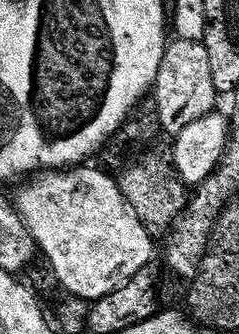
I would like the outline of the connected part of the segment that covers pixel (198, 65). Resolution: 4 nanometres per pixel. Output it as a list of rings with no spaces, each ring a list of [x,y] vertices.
[[[200,38],[197,39],[177,39],[168,44],[161,58],[161,65],[156,81],[151,88],[151,99],[157,102],[155,119],[162,132],[170,131],[170,136],[177,136],[185,125],[190,125],[201,115],[205,115],[214,110],[213,102],[219,99],[219,92],[215,85],[211,85],[211,61],[207,61],[207,49]]]

